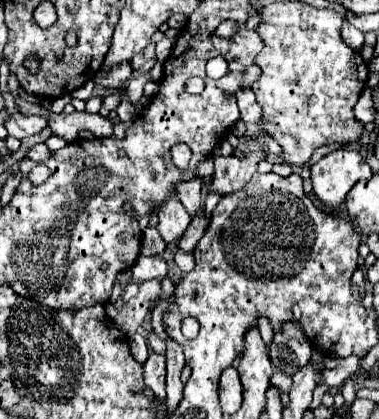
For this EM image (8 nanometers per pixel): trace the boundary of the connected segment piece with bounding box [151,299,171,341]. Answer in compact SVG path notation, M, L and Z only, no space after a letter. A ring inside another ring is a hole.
M165 299L165 301L157 303L157 305L153 307L153 311L151 311L151 329L153 329L153 333L157 333L157 337L161 337L163 341L167 339L165 329L163 329L163 315L165 315L165 311L167 311L169 303L171 303L171 301L169 301L169 299Z

